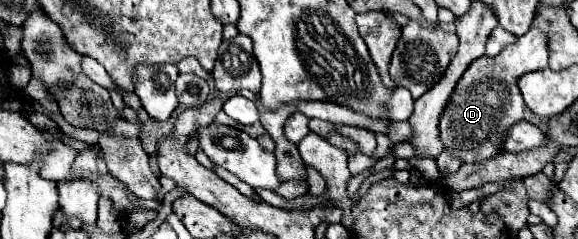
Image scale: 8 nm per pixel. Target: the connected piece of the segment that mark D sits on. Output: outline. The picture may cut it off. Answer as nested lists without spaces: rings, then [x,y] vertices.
[[[531,27],[513,45],[507,45],[497,57],[479,57],[469,65],[457,83],[439,121],[445,149],[463,163],[477,163],[501,151],[505,129],[523,119],[525,101],[517,89],[517,79],[529,71],[545,69],[549,59],[549,37],[545,31]]]

